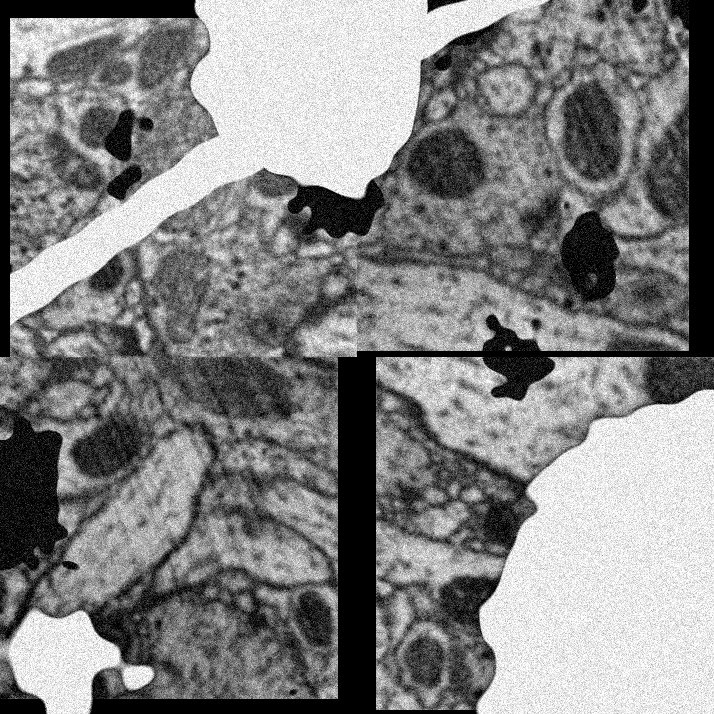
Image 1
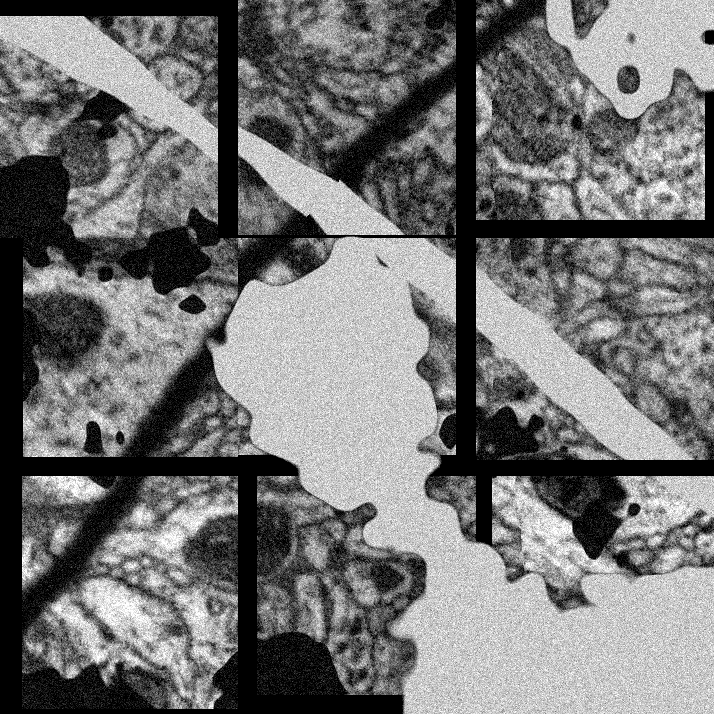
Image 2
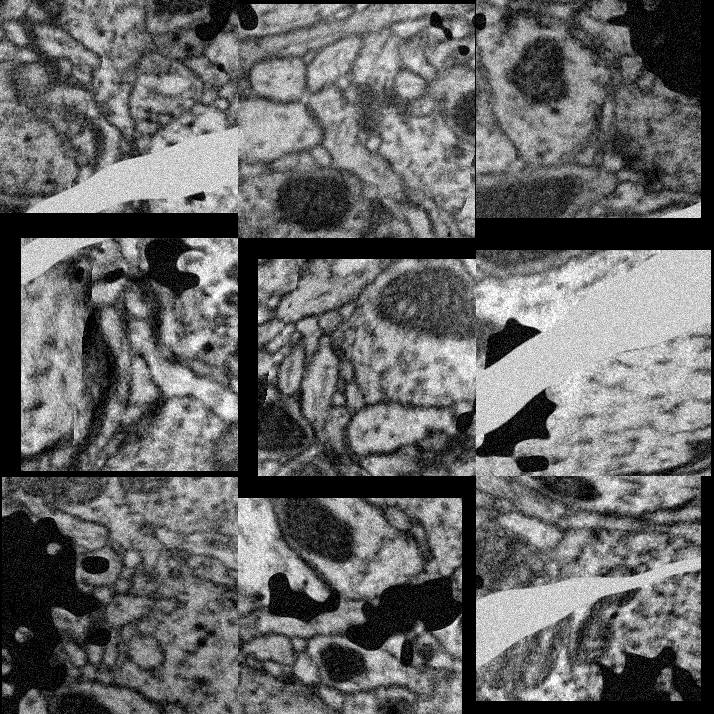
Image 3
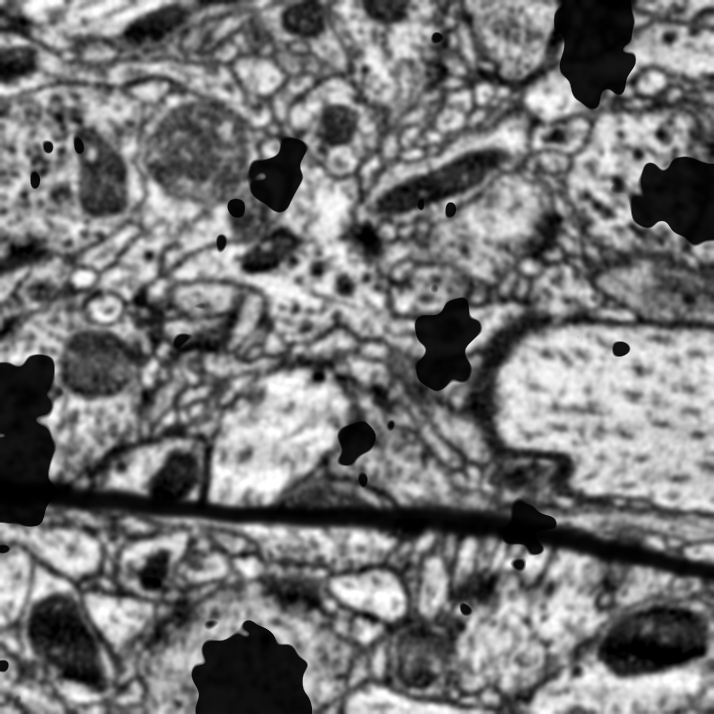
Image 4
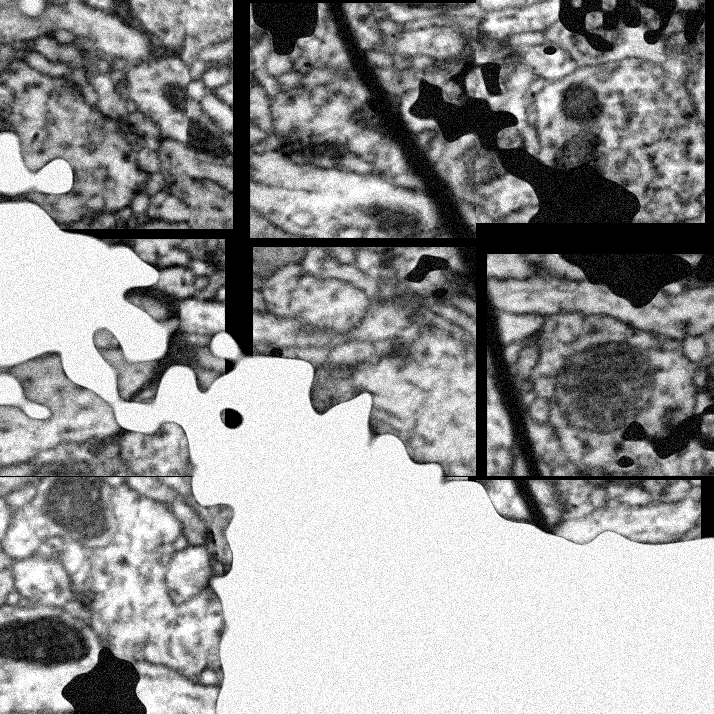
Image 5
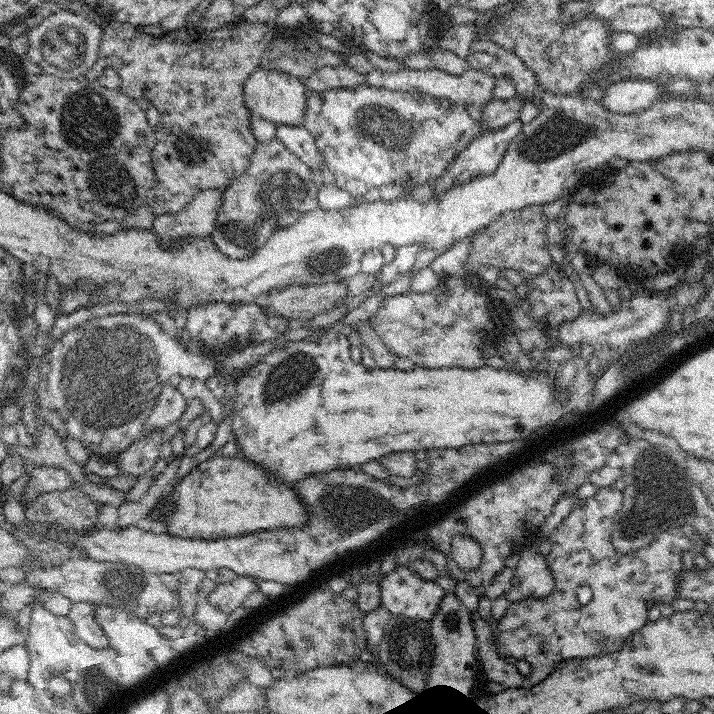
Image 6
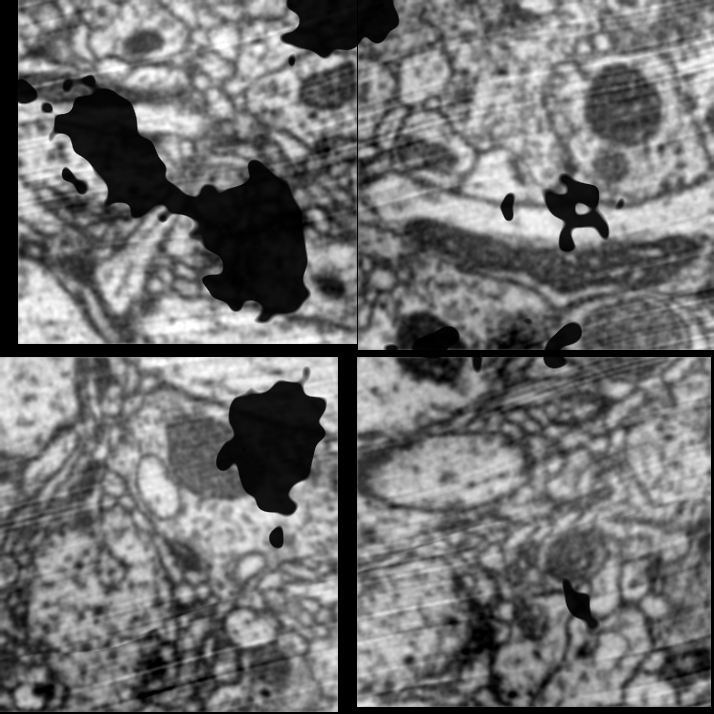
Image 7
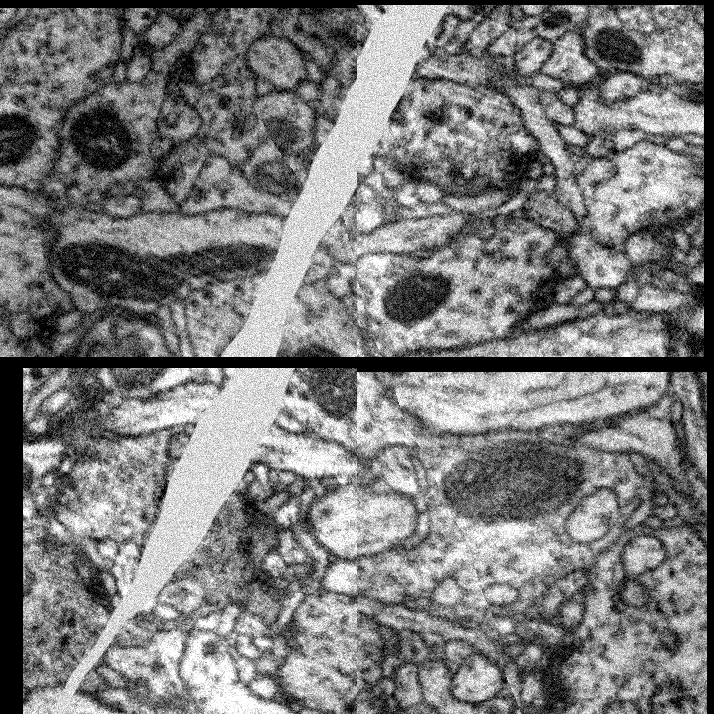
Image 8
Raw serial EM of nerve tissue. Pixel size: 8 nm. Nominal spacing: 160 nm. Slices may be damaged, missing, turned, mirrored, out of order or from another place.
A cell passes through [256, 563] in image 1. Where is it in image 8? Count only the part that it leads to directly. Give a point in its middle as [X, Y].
[484, 678]

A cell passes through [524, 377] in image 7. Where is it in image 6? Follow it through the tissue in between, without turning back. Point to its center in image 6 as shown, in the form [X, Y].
[171, 406]

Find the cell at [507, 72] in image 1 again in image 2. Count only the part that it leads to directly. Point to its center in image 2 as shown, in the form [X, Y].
[172, 80]

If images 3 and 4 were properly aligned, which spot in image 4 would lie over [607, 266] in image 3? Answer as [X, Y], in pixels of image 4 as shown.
[591, 329]

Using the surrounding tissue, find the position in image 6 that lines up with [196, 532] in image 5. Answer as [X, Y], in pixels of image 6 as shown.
[528, 525]

